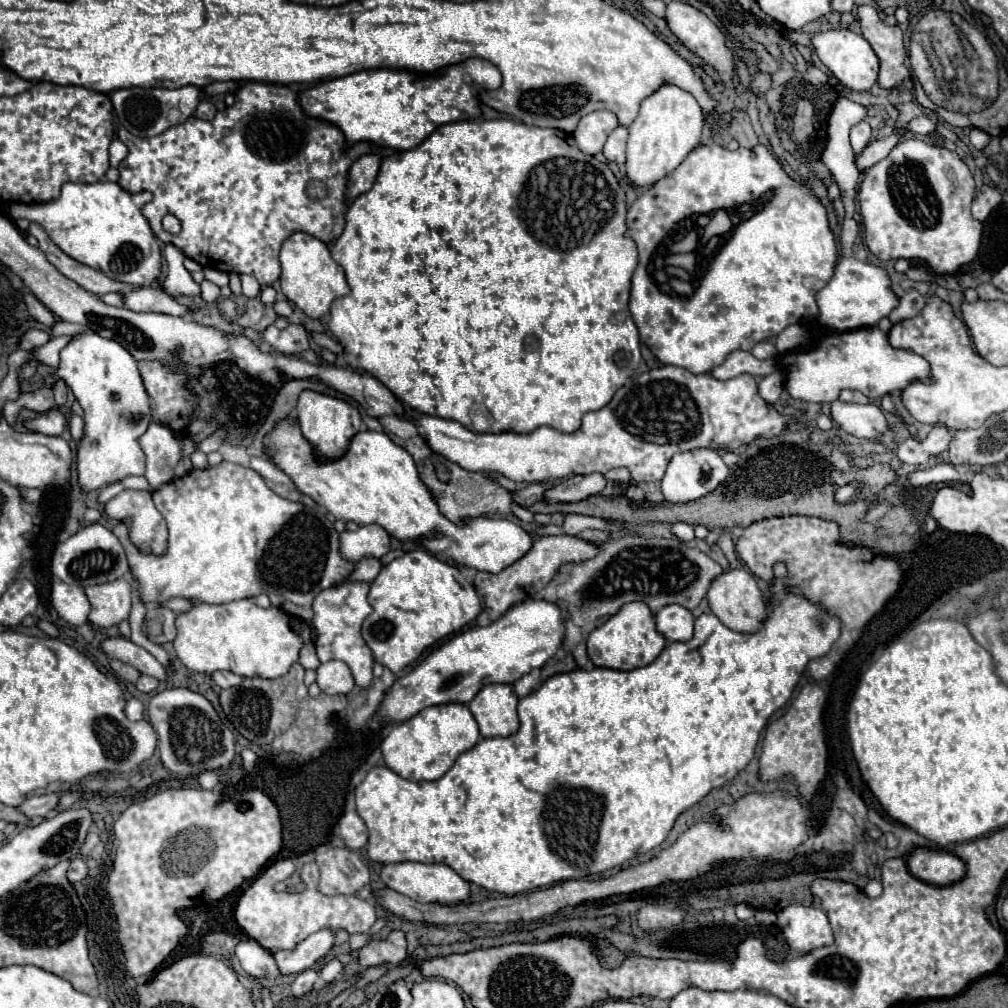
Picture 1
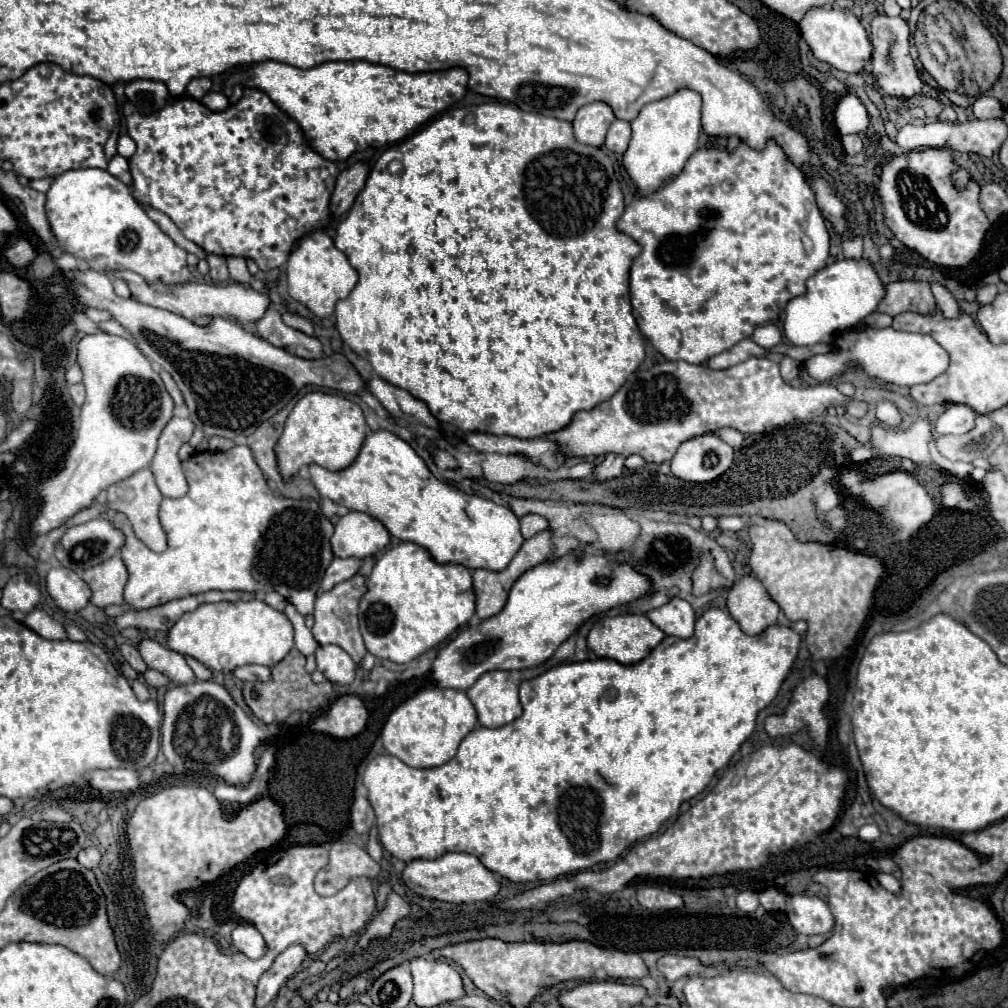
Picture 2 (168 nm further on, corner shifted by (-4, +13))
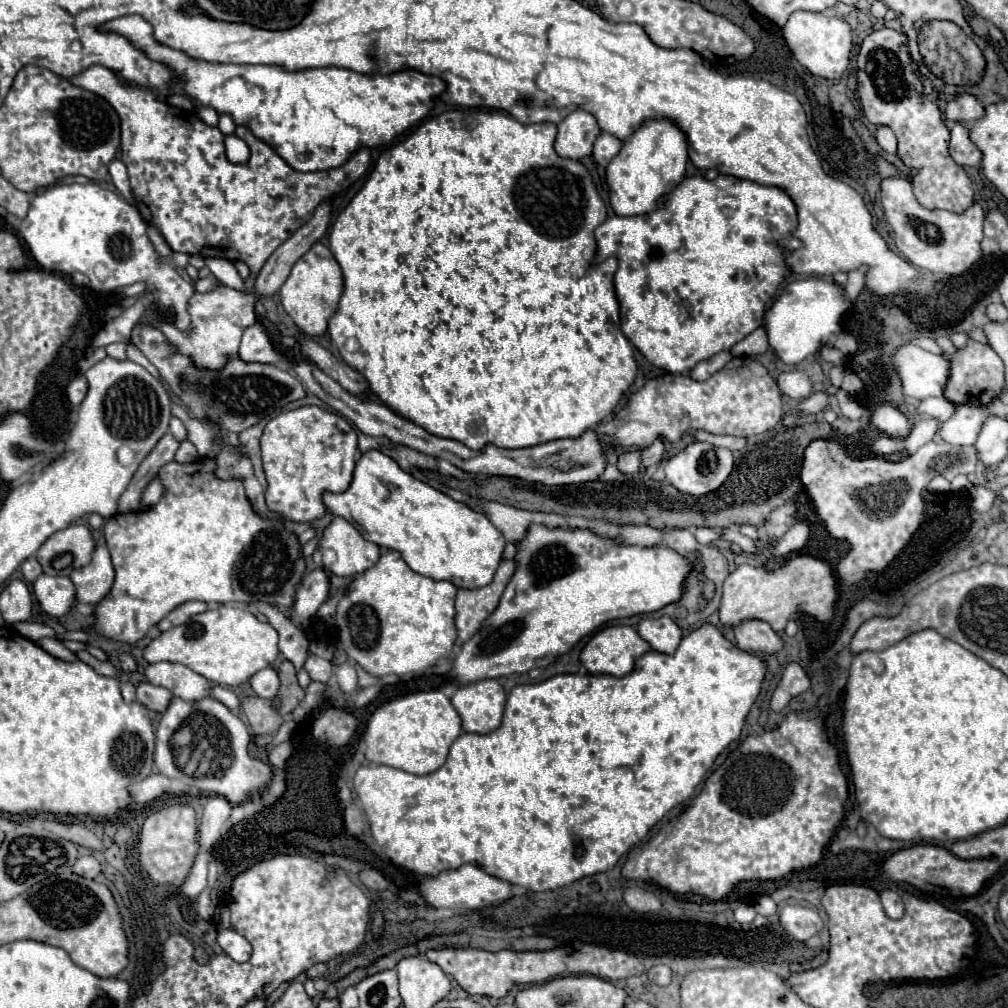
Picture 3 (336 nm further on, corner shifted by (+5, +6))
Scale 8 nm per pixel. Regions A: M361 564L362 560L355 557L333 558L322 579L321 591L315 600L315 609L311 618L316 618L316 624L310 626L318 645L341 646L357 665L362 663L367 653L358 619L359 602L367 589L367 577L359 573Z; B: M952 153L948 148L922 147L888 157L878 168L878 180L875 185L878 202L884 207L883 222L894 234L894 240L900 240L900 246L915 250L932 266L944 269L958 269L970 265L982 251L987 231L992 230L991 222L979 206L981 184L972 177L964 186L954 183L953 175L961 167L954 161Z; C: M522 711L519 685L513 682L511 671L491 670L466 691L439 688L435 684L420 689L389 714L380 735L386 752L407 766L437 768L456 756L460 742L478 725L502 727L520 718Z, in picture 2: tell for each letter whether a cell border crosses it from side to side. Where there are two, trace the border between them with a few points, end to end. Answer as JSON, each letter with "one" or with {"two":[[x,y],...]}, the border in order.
{"A":{"two":[[358,573],[351,578],[336,583],[330,589],[321,591]]},"B":"one","C":{"two":[[466,691],[465,694],[471,701],[479,724]]}}

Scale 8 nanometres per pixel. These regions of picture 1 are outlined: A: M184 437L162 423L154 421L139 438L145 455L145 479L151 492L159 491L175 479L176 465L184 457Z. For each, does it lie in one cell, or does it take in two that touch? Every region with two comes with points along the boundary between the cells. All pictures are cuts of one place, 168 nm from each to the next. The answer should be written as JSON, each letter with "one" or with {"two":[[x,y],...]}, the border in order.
{"A":"one"}

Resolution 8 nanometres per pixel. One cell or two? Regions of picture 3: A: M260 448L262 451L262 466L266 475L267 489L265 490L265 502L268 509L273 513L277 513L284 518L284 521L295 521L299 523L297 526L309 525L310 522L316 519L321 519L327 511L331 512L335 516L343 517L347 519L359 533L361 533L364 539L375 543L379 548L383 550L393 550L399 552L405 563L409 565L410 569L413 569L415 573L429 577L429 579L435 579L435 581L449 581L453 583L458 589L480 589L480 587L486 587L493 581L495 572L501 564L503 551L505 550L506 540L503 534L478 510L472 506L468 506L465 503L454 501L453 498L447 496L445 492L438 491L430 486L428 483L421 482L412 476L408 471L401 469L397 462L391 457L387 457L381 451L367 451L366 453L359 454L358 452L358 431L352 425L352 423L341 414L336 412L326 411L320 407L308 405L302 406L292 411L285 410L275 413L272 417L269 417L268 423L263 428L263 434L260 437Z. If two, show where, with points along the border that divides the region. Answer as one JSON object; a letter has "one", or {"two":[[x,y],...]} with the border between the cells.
{"A":{"two":[[359,454],[355,460],[350,484],[344,491],[327,491],[322,496],[328,510]]}}

